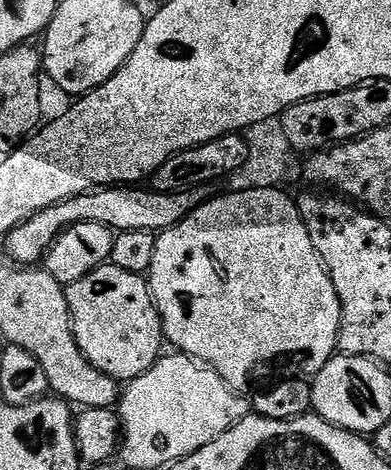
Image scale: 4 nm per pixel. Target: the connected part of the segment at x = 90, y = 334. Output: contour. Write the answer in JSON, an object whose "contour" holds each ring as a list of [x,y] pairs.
{"contour":[[[113,265],[97,267],[92,273],[88,273],[88,277],[66,287],[66,300],[76,345],[80,353],[84,353],[86,360],[100,369],[100,373],[119,381],[138,379],[148,369],[152,369],[152,365],[163,354],[162,319],[158,315],[154,296],[150,293],[150,284],[143,276],[133,275]]]}

